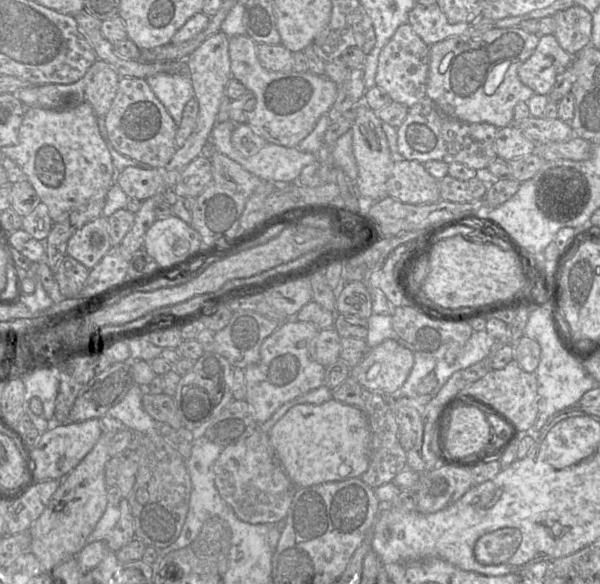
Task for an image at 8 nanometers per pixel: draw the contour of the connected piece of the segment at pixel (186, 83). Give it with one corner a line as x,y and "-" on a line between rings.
186,69
175,74
158,73
145,80
167,109
175,124
179,126
185,105
192,98
195,98
192,81

